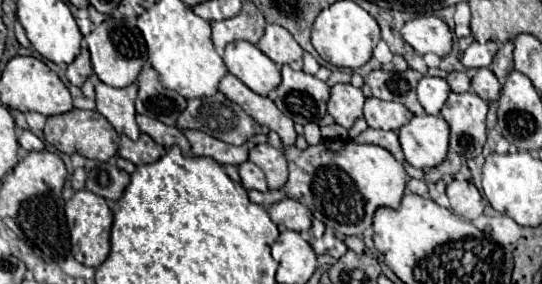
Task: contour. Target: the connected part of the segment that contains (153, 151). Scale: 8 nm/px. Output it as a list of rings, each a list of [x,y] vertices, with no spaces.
[[[140,133],[138,141],[132,141],[126,135],[120,135],[118,155],[132,161],[134,165],[156,161],[158,157],[162,157],[162,153],[164,153],[162,147],[152,137],[148,137],[146,133]]]

